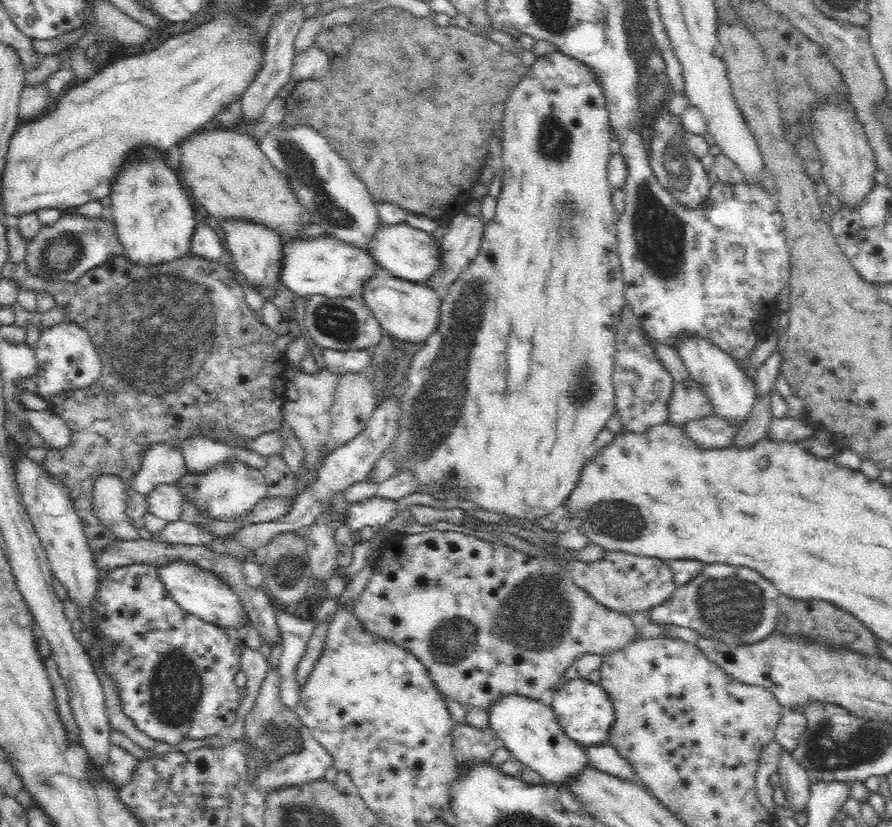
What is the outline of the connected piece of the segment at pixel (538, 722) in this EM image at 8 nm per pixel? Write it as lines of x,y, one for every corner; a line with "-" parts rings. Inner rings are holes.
502,693
495,699
489,701
487,706
488,726
504,742
504,746
512,756
525,764
526,767
533,768
544,775
548,783
564,783
565,780
584,765
588,764
583,755
582,746
570,740
564,731
557,725
556,719
550,706
543,704
540,699
516,693

